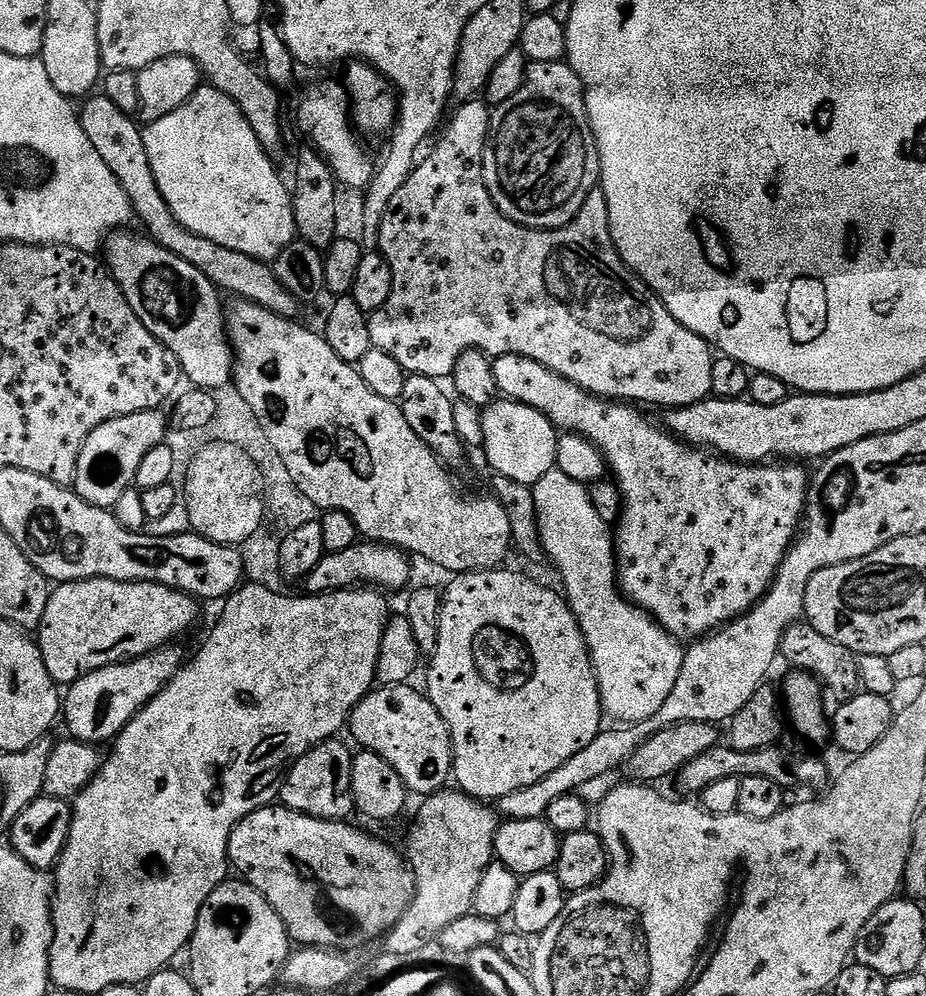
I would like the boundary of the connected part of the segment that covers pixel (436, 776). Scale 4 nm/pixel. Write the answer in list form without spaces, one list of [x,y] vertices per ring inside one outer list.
[[[411,683],[389,684],[377,687],[358,702],[346,725],[352,731],[359,747],[366,752],[378,754],[402,778],[409,793],[427,798],[433,792],[439,792],[453,775],[452,739],[450,730],[438,714],[438,710],[428,701],[427,695]]]

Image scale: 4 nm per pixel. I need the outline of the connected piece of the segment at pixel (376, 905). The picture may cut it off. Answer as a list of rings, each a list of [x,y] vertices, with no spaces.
[[[269,806],[260,808],[254,814],[250,814],[242,822],[238,822],[238,826],[230,834],[230,842],[228,843],[228,862],[233,869],[236,868],[245,884],[249,884],[254,890],[258,890],[258,894],[262,894],[266,898],[266,902],[270,902],[270,906],[274,906],[274,910],[278,914],[278,918],[282,918],[282,922],[286,926],[289,937],[293,941],[297,940],[297,945],[307,946],[310,948],[330,948],[333,950],[352,950],[348,948],[364,948],[367,944],[372,944],[376,939],[387,937],[388,931],[398,922],[398,918],[406,910],[408,901],[412,898],[412,890],[414,881],[409,865],[406,863],[405,857],[400,856],[388,844],[383,844],[376,837],[371,836],[368,832],[363,832],[360,828],[355,828],[352,822],[341,822],[339,820],[319,820],[313,816],[304,816],[300,812],[295,812],[283,806]]]

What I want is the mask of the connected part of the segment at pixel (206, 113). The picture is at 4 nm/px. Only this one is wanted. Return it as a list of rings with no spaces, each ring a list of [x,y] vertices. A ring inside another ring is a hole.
[[[202,86],[192,95],[190,102],[186,102],[186,106],[178,106],[178,110],[174,110],[174,114],[166,114],[166,118],[158,118],[158,122],[147,125],[143,129],[143,133],[146,154],[150,154],[150,166],[154,170],[158,190],[162,194],[162,198],[166,198],[166,206],[170,206],[174,218],[178,218],[178,222],[182,222],[182,226],[186,226],[186,230],[190,230],[202,238],[210,238],[210,242],[218,242],[218,246],[226,246],[226,250],[238,250],[238,254],[250,254],[250,258],[265,262],[275,261],[283,248],[297,239],[296,219],[292,209],[293,193],[290,191],[289,185],[287,188],[283,178],[276,173],[276,168],[272,165],[273,157],[264,149],[262,142],[258,142],[258,134],[254,134],[250,122],[246,122],[246,114],[242,114],[240,107],[229,96],[222,94],[214,87]]]

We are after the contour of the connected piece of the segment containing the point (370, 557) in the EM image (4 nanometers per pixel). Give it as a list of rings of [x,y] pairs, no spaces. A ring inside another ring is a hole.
[[[358,542],[341,552],[326,554],[314,570],[302,581],[303,591],[309,596],[321,596],[327,592],[343,592],[345,588],[375,586],[380,590],[409,587],[408,579],[412,576],[409,557],[399,548],[389,548],[383,544]]]

